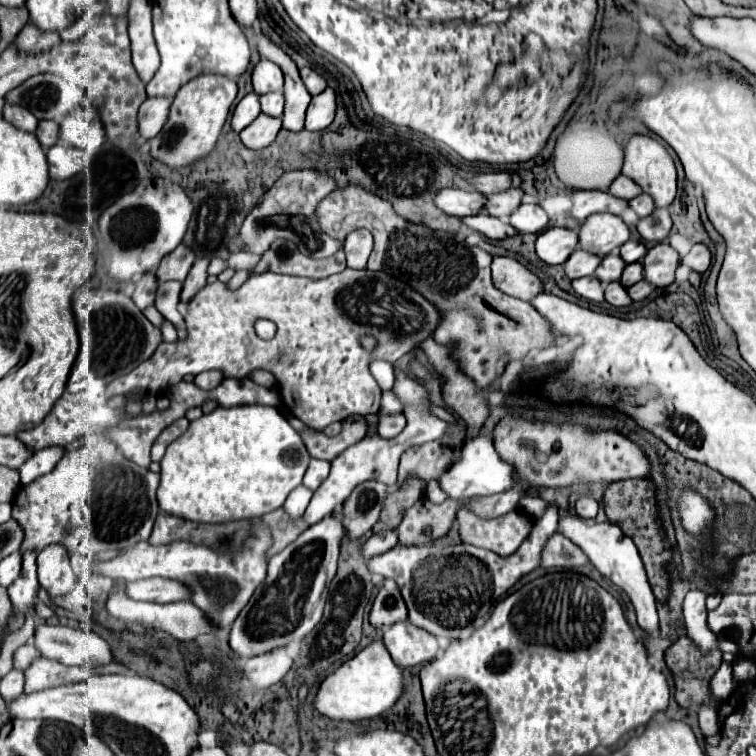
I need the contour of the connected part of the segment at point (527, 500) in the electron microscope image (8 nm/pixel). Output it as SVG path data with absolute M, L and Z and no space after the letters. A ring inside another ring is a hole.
M524 495L518 503L518 508L536 518L542 517L547 507L548 503L540 497L529 497L527 495Z

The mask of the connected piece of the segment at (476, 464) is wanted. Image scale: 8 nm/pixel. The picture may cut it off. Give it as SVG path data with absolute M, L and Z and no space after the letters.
M473 437L463 445L461 451L461 459L451 465L443 477L439 479L443 491L451 497L451 499L463 499L463 497L475 497L475 495L493 495L493 493L505 493L509 489L513 489L519 483L517 473L513 471L513 465L503 461L499 457L499 453L495 451L491 439L487 437Z

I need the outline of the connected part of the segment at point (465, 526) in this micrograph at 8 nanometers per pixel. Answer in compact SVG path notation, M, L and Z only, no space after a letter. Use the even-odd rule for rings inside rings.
M461 509L457 513L457 521L459 521L459 535L463 543L481 549L485 547L489 551L495 551L497 555L515 553L533 527L527 515L519 509L497 519L481 519L475 517L471 511Z

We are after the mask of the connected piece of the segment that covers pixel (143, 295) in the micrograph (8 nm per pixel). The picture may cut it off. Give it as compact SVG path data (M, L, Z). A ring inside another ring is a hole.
M145 273L135 281L135 291L133 291L133 303L139 309L147 309L155 305L155 293L157 293L157 279L155 273Z

